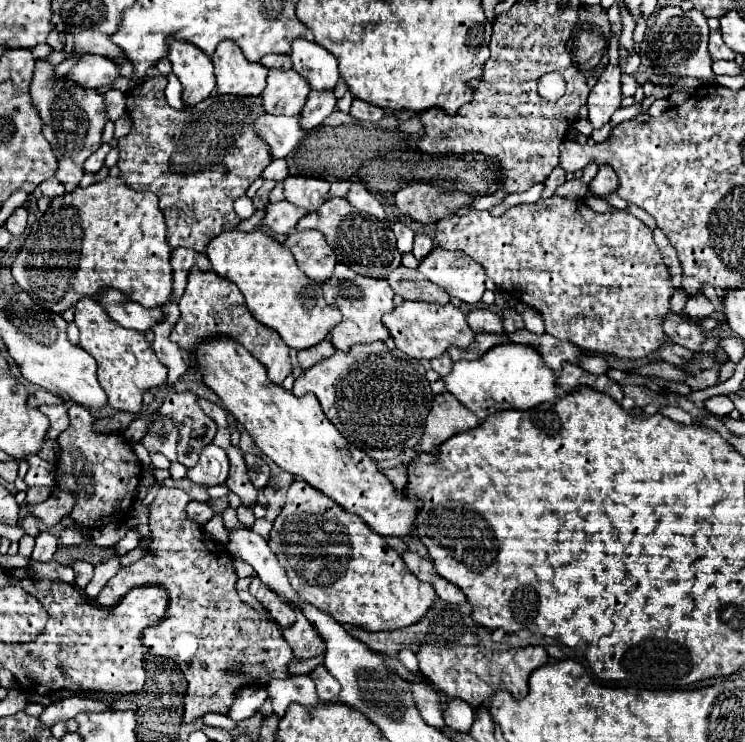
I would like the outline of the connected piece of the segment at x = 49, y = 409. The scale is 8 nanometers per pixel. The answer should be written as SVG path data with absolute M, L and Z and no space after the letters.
M63 404L57 406L39 406L39 410L49 418L51 426L47 430L47 438L57 438L67 426L69 426L69 416L67 416L67 408Z

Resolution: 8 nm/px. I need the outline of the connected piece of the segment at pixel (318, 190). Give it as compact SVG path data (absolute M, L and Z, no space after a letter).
M287 176L285 198L307 212L315 212L329 198L329 182L313 176Z

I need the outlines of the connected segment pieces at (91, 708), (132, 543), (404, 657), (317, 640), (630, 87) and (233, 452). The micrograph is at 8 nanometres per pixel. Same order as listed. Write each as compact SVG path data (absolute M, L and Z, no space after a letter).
M69 696L45 706L43 714L39 716L39 722L43 726L55 726L57 722L65 722L73 718L77 712L101 712L105 708L107 708L107 702L103 700L95 700L87 696Z
M129 526L125 538L115 546L115 548L117 548L115 554L117 554L117 556L123 556L123 554L127 554L129 550L133 550L137 544L139 544L139 530L137 530L137 526Z
M403 646L401 650L399 650L399 654L397 654L397 658L399 658L399 662L409 670L409 672L413 672L413 674L417 674L417 656L415 656L415 652L411 650L411 648L407 648L407 646Z
M297 608L295 614L297 614L295 624L283 630L283 638L291 644L295 658L305 660L305 658L323 654L325 652L325 640L321 636L317 636L319 632L313 628L313 624L309 624L309 620L301 612L301 608Z
M623 74L621 76L621 90L623 90L623 96L633 96L635 90L637 90L637 80L635 76L629 76L629 74Z
M229 446L227 448L227 456L231 462L231 470L229 470L229 478L227 478L227 488L231 492L235 492L237 496L241 496L243 504L253 506L257 502L257 488L251 484L249 474L247 474L247 464L243 460L243 452L239 450L239 446Z

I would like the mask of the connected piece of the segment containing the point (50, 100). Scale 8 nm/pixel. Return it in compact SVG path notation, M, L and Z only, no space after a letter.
M37 60L35 64L31 96L43 120L43 136L51 144L59 162L55 178L65 186L67 192L73 192L83 176L85 160L101 146L101 132L107 122L105 96L95 88L81 88L73 80L57 80L53 64L47 60Z

